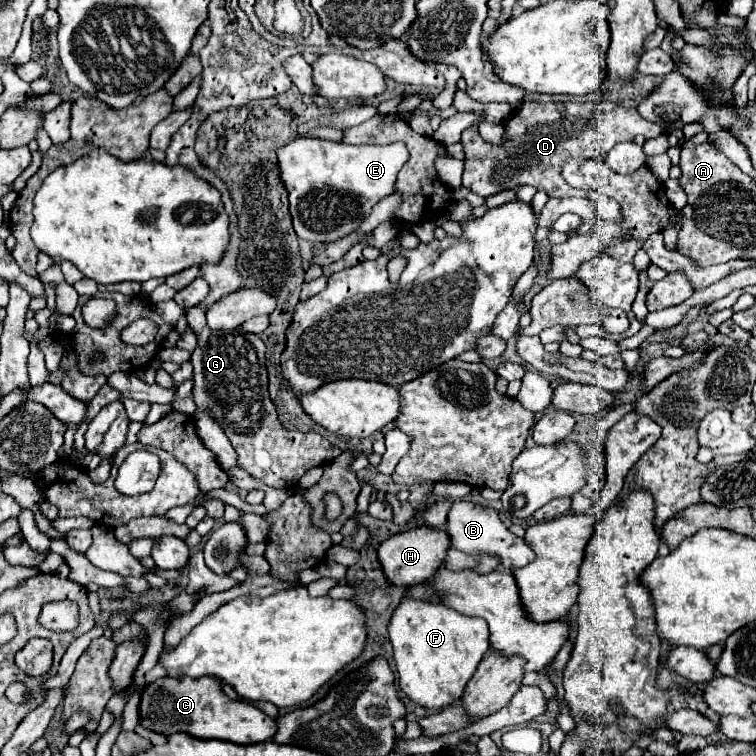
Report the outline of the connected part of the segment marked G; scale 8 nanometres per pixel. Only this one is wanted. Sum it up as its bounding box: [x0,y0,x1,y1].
[188,305,340,489]

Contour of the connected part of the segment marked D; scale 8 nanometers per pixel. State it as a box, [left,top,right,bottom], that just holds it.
[462,101,664,201]

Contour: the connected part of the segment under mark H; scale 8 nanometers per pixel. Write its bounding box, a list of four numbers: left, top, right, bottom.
[378,527,450,587]

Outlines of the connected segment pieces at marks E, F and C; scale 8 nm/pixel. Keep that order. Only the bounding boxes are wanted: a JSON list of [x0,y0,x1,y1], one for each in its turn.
[[276,137,408,245],[388,597,488,709],[140,677,276,745]]

